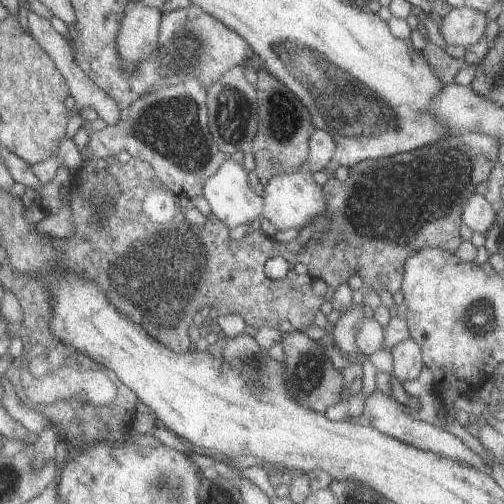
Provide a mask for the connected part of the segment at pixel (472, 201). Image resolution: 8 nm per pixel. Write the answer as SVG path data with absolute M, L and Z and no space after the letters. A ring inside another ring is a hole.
M477 192L463 204L461 219L474 233L484 234L495 223L497 212L490 206L484 195Z

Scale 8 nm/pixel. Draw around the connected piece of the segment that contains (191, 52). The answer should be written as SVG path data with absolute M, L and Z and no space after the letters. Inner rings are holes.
M192 4L161 16L157 44L160 60L163 61L163 72L168 73L168 85L181 78L196 77L208 90L232 67L249 63L246 57L249 44L220 20Z

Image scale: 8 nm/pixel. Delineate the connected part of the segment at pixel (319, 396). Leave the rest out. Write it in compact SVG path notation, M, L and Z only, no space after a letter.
M302 332L286 334L282 340L286 358L284 358L284 380L288 394L304 408L325 413L330 406L342 400L343 378L330 358L326 356L324 347Z

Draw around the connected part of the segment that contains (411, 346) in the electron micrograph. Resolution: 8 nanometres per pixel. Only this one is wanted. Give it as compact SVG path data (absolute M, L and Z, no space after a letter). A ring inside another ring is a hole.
M406 339L391 348L393 356L393 370L390 372L401 383L406 380L414 380L422 368L424 368L421 357L420 344L414 339Z

